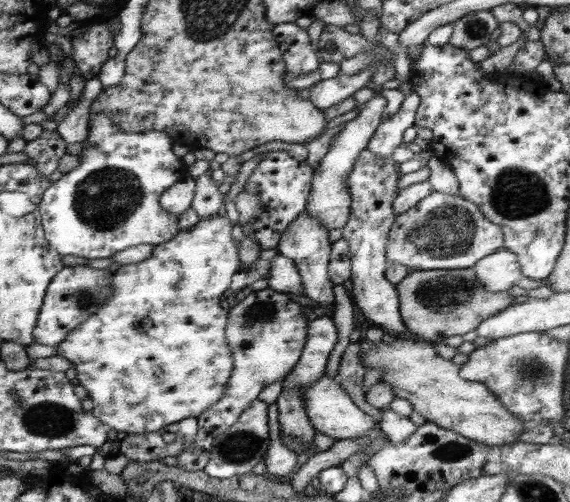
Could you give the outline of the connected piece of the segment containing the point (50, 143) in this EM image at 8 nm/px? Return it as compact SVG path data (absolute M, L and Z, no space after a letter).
M45 130L42 136L34 141L27 141L22 153L35 159L38 171L42 176L57 175L59 161L66 155L67 144L58 132Z

